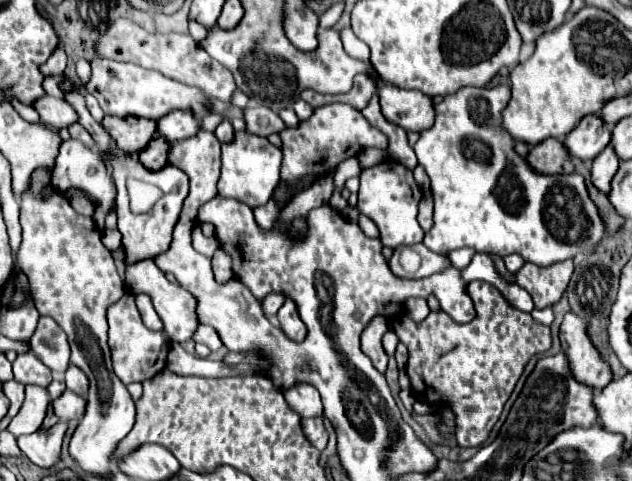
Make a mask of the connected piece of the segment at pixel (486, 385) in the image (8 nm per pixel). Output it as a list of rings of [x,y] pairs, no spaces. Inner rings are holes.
[[[472,281],[468,283],[466,291],[474,301],[474,309],[476,309],[476,317],[470,323],[456,323],[450,315],[446,315],[444,311],[438,311],[438,313],[430,313],[420,323],[404,315],[398,321],[398,325],[396,323],[392,325],[394,333],[398,331],[396,333],[398,339],[408,347],[406,371],[412,383],[412,395],[428,403],[446,403],[446,401],[452,403],[452,411],[460,417],[458,445],[464,448],[480,447],[488,439],[490,429],[498,421],[504,403],[508,401],[530,357],[550,349],[550,329],[546,325],[536,323],[530,313],[522,313],[510,307],[492,285],[482,281]]]

